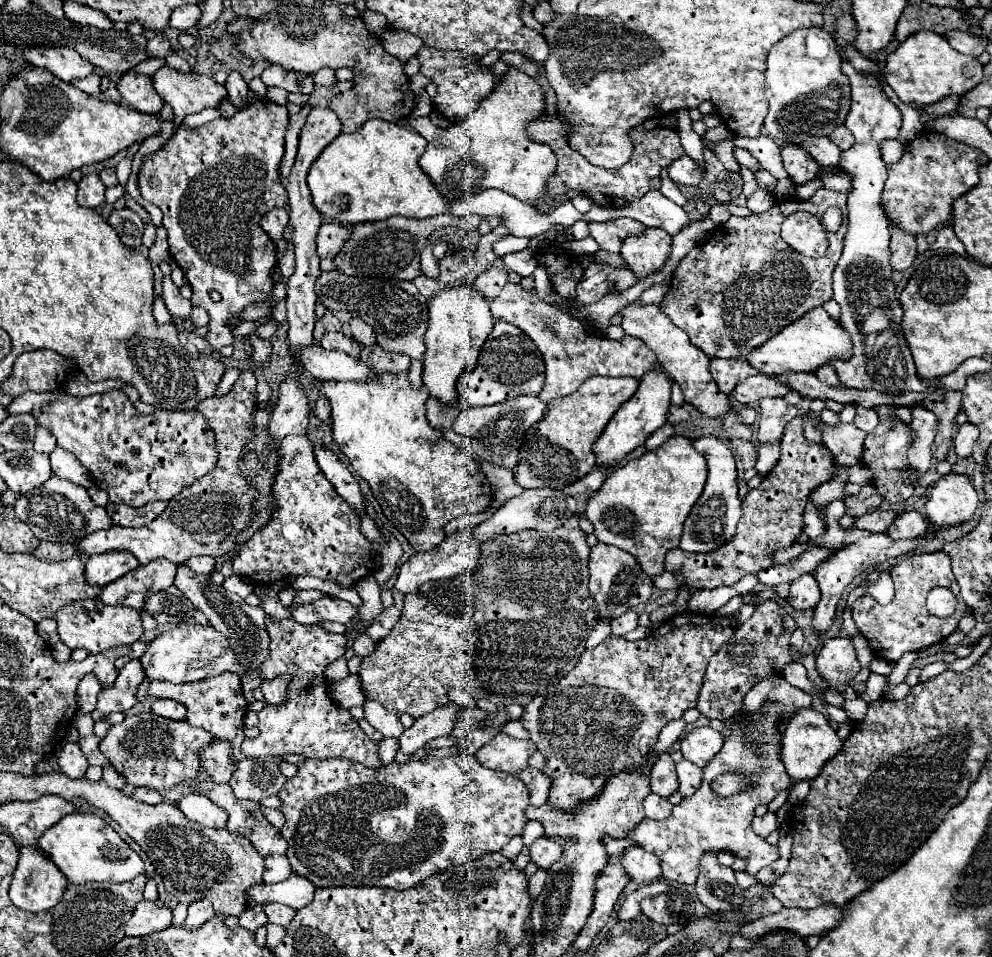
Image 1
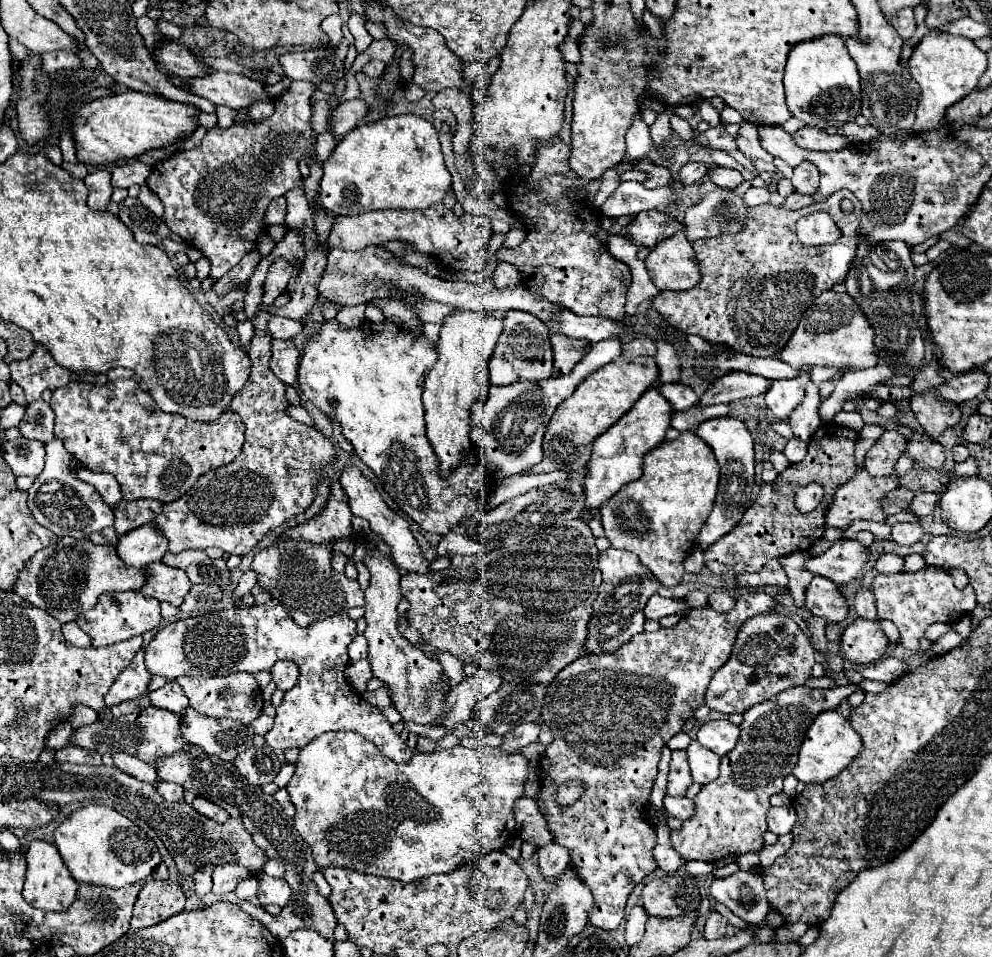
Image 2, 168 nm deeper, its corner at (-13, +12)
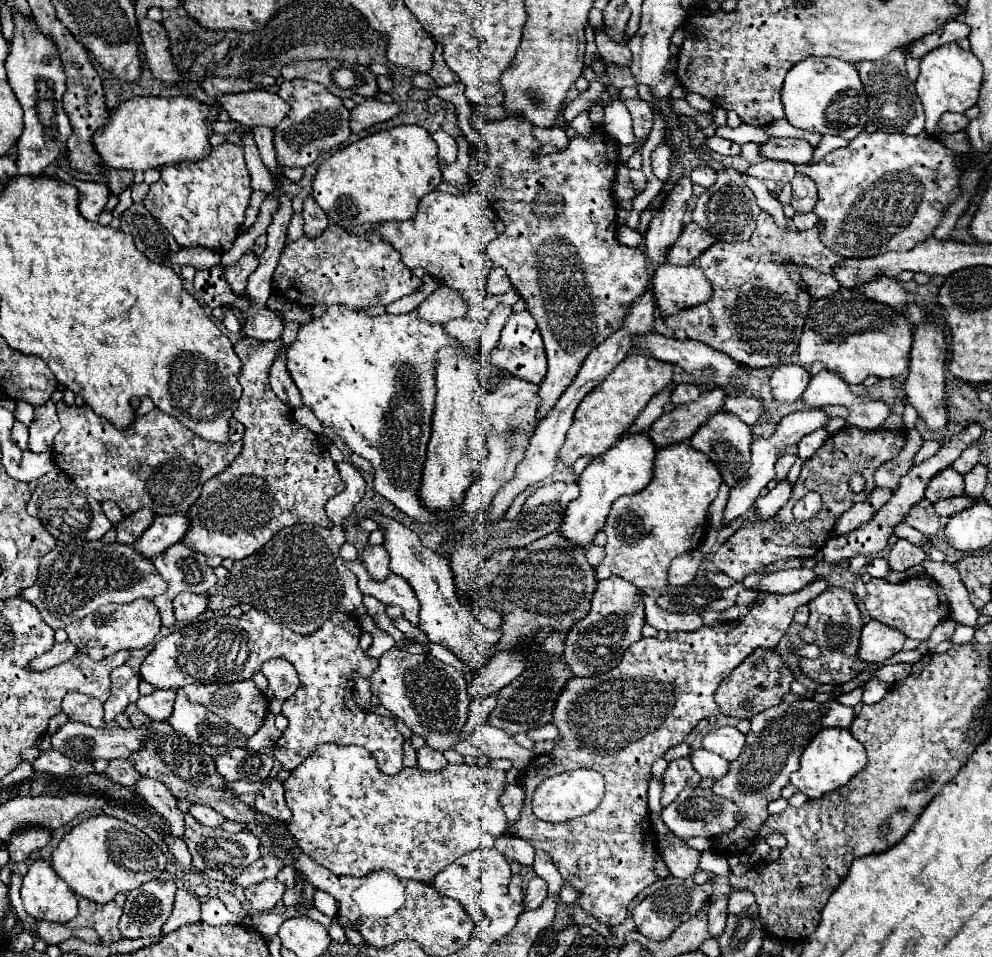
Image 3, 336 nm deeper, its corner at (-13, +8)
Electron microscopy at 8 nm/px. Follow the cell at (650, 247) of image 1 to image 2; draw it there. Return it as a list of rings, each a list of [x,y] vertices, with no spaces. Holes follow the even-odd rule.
[[[685,231],[661,241],[645,259],[649,277],[659,291],[687,291],[701,281],[699,263]]]

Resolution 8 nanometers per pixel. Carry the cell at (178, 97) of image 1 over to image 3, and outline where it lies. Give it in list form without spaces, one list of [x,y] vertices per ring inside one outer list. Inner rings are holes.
[[[263,89],[225,93],[219,97],[219,101],[231,119],[241,121],[247,127],[265,125],[273,129],[285,117],[285,113],[289,113],[287,101]]]

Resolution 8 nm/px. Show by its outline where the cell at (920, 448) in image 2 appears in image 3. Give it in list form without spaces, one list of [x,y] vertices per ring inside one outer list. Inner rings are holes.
[[[951,467],[941,469],[929,481],[929,487],[925,491],[925,497],[931,503],[935,503],[939,499],[947,499],[947,497],[957,497],[957,495],[963,495],[963,477],[957,471],[953,471]]]

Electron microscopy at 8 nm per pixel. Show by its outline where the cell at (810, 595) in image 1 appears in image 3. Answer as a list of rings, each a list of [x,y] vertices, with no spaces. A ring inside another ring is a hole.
[[[827,587],[807,607],[809,607],[811,615],[805,625],[807,631],[801,631],[801,637],[807,643],[819,645],[821,657],[801,661],[801,669],[819,683],[847,683],[847,681],[851,681],[855,677],[855,673],[861,669],[861,663],[857,663],[857,643],[859,643],[861,627],[863,627],[861,613],[855,605],[853,593],[847,589],[841,589],[841,587]]]

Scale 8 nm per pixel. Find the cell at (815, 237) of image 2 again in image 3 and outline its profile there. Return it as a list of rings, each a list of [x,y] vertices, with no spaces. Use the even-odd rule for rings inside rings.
[[[859,133],[847,147],[835,149],[819,163],[795,165],[799,173],[809,175],[817,183],[819,199],[813,213],[825,221],[821,243],[841,257],[873,257],[887,251],[909,251],[917,243],[929,239],[941,223],[947,207],[961,195],[961,169],[955,165],[955,153],[929,133],[917,137],[897,133]]]

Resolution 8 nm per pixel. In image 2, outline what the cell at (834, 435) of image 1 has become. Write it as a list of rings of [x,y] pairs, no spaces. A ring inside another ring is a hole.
[[[885,431],[865,457],[865,469],[873,477],[895,475],[895,463],[905,453],[905,435],[899,431]]]

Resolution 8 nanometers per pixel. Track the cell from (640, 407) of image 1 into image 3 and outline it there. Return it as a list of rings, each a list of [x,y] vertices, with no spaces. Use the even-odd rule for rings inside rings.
[[[641,431],[641,433],[623,433],[611,449],[593,457],[593,461],[581,473],[579,499],[571,501],[569,507],[565,509],[561,533],[575,545],[581,545],[581,547],[591,545],[595,533],[603,529],[607,513],[615,503],[615,499],[621,495],[639,493],[645,485],[651,483],[655,453],[657,453],[657,447],[651,441],[649,431]]]

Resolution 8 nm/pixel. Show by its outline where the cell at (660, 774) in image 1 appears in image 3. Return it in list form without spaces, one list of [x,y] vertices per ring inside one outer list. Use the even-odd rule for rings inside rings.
[[[687,757],[683,759],[675,759],[669,763],[665,775],[663,775],[663,797],[661,797],[661,805],[667,807],[685,787],[697,787],[701,781],[701,777],[697,775],[697,771],[693,771],[691,763]]]

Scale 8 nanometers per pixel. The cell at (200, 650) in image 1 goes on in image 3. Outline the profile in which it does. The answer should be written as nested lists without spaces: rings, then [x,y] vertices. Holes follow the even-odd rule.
[[[251,609],[241,617],[219,615],[205,619],[199,627],[171,631],[163,637],[141,665],[141,679],[155,689],[179,689],[191,683],[233,683],[241,681],[241,673],[257,669],[259,661],[273,657],[287,659],[299,673],[301,687],[283,703],[283,715],[289,719],[287,731],[275,741],[275,759],[283,769],[293,771],[311,755],[319,743],[347,743],[369,749],[381,771],[395,775],[403,769],[403,735],[395,729],[391,717],[363,711],[353,699],[353,671],[363,677],[373,673],[375,661],[365,657],[359,647],[361,629],[353,615],[335,613],[315,633],[297,635],[289,627],[277,623],[261,609]]]

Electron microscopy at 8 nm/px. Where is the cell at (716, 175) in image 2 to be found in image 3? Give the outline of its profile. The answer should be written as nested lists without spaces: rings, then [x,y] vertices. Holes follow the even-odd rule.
[[[699,165],[691,173],[691,181],[695,185],[701,185],[701,187],[711,187],[717,181],[717,171],[713,167],[709,167],[709,165]]]

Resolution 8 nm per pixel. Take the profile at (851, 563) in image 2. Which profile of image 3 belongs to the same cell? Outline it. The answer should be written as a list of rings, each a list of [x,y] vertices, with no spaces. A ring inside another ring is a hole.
[[[805,567],[783,569],[783,571],[763,575],[755,589],[763,589],[767,593],[791,593],[791,591],[797,591],[797,589],[805,587],[813,579],[815,581],[821,579],[817,569],[805,569]]]

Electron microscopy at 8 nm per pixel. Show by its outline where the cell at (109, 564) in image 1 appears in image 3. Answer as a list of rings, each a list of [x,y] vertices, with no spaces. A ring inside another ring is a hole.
[[[185,513],[175,515],[159,515],[155,517],[153,525],[133,543],[137,553],[141,553],[145,559],[153,559],[161,555],[167,547],[181,541],[181,535],[185,535],[189,527]]]

